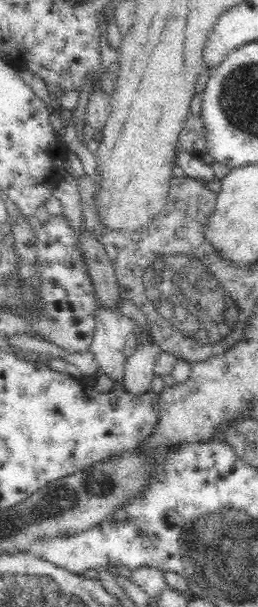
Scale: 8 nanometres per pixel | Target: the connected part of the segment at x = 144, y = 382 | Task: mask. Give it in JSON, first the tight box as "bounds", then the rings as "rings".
{"bounds":[123,339,162,394],"rings":[[[150,339],[134,347],[132,355],[125,361],[123,371],[126,390],[133,394],[141,394],[150,390],[150,382],[155,375],[154,361],[161,352],[162,348],[157,343],[152,343]]]}

